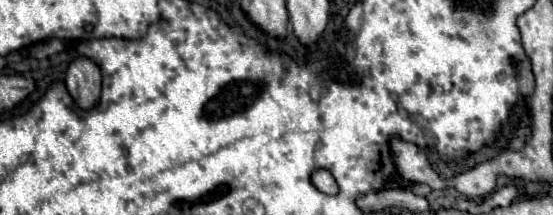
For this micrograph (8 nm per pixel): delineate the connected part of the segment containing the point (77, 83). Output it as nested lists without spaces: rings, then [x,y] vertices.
[[[78,57],[66,73],[66,89],[76,107],[88,111],[100,99],[100,69],[86,57]]]

